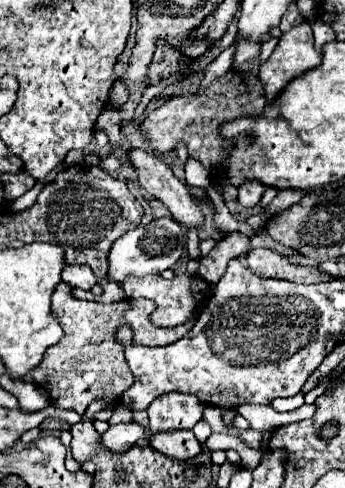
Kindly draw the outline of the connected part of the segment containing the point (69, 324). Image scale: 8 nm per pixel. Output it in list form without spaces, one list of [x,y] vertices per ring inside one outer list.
[[[59,282],[53,294],[53,312],[63,328],[63,338],[59,340],[59,344],[49,346],[45,350],[45,356],[41,360],[39,366],[35,366],[33,370],[29,370],[25,374],[25,382],[35,382],[45,386],[45,390],[49,392],[53,406],[57,408],[69,408],[75,410],[77,414],[83,414],[89,406],[91,400],[95,398],[103,398],[103,400],[117,400],[121,398],[121,392],[125,392],[125,388],[129,388],[133,384],[133,376],[127,368],[125,356],[123,356],[123,348],[115,342],[115,328],[121,324],[129,324],[133,328],[133,336],[135,336],[135,344],[143,344],[143,346],[165,346],[171,344],[175,340],[179,340],[181,336],[185,336],[191,330],[191,324],[179,324],[175,328],[157,328],[151,324],[149,320],[149,312],[153,312],[153,302],[145,300],[145,298],[137,298],[135,302],[131,300],[121,300],[117,304],[99,304],[93,300],[77,300],[71,295],[73,289],[67,282]]]

